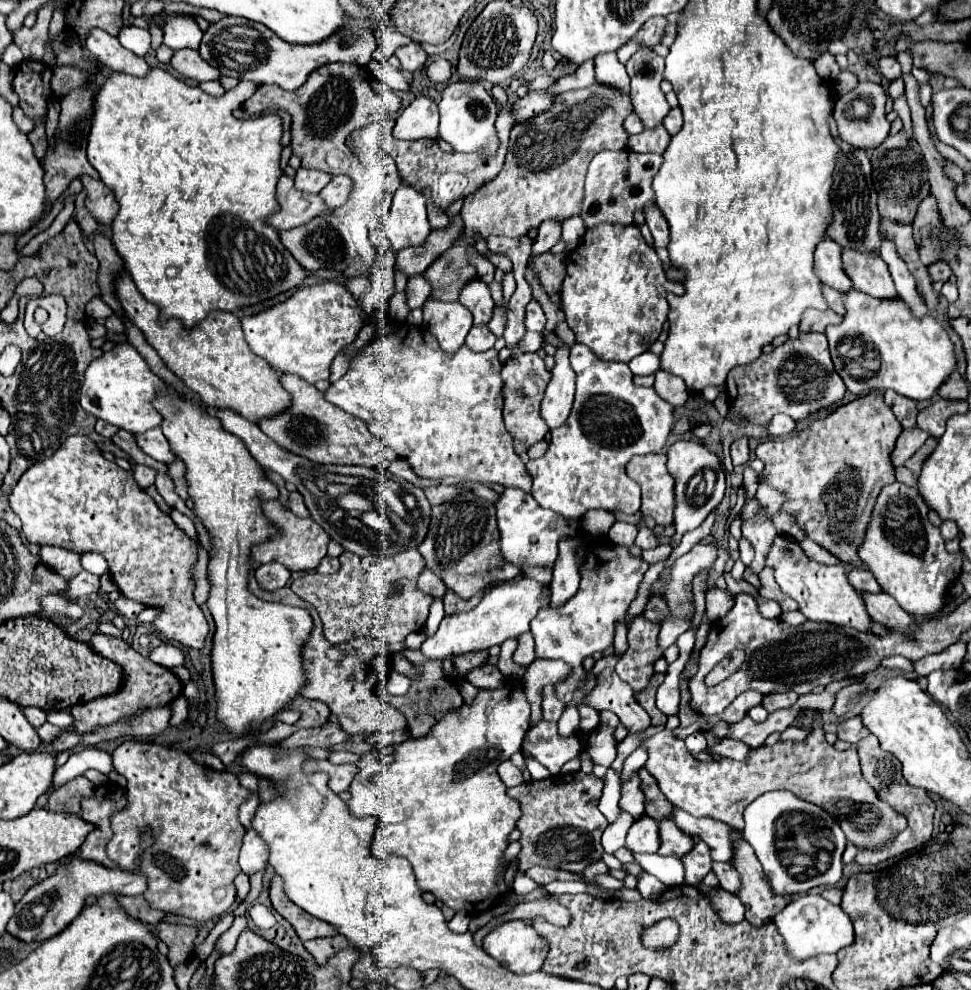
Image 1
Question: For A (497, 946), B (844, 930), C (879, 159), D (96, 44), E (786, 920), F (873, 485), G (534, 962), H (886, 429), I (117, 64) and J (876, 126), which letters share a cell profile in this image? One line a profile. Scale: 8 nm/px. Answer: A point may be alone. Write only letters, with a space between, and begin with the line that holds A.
A G
B E
C
D I
F H
J

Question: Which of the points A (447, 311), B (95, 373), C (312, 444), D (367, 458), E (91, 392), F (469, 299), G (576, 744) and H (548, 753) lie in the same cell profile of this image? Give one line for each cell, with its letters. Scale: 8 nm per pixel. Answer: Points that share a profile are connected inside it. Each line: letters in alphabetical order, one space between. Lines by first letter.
A
B E
C D
F
G H

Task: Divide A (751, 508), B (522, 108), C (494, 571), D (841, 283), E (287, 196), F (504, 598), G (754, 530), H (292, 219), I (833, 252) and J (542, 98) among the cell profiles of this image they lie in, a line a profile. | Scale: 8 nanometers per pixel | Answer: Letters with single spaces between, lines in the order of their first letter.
A
B J
C
D I
E H
F
G

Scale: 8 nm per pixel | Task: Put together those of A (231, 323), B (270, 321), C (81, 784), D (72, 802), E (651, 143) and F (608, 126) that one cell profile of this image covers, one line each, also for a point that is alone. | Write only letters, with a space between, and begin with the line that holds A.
A
B
C D
E
F

